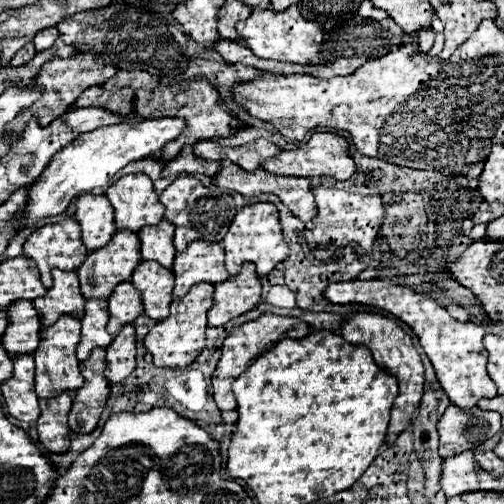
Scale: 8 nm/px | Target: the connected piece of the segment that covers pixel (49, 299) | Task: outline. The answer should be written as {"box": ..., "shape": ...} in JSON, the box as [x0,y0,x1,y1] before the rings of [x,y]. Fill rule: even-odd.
{"box":[33,269,85,327],"shape":[[[55,269],[53,287],[45,297],[33,301],[43,327],[51,327],[61,315],[71,315],[81,319],[85,315],[85,299],[79,291],[79,279],[71,271]]]}

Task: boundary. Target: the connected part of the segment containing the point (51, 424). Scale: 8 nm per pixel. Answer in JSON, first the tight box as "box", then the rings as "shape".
{"box":[37,395,71,453],"shape":[[[59,395],[59,399],[41,399],[41,417],[37,419],[37,431],[41,445],[51,453],[69,451],[69,425],[67,415],[71,411],[71,395]]]}

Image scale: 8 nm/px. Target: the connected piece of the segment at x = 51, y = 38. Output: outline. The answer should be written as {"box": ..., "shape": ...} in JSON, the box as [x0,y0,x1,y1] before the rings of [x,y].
{"box":[33,27,59,51],"shape":[[[53,27],[53,29],[45,29],[45,31],[39,31],[37,35],[35,35],[35,39],[33,39],[33,43],[35,43],[35,49],[37,51],[43,51],[43,49],[49,49],[53,43],[55,43],[55,39],[59,37],[59,33],[57,33],[57,29]]]}

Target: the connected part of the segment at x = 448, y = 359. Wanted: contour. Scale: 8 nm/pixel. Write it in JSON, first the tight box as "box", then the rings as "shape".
{"box":[323,279,497,411],"shape":[[[353,279],[353,281],[345,281],[345,283],[331,283],[323,291],[323,295],[329,303],[335,303],[335,305],[349,305],[349,303],[375,305],[375,307],[399,317],[403,323],[407,323],[413,329],[413,333],[419,337],[419,343],[421,343],[423,351],[427,353],[443,391],[447,393],[449,401],[455,407],[469,411],[471,407],[475,407],[475,403],[481,397],[491,399],[497,395],[495,383],[491,383],[491,377],[487,375],[487,369],[485,369],[487,349],[483,347],[485,329],[481,325],[475,325],[471,321],[459,323],[433,299],[429,299],[421,293],[415,293],[409,287],[393,285],[391,281],[385,281],[385,279],[371,279],[371,281]]]}

